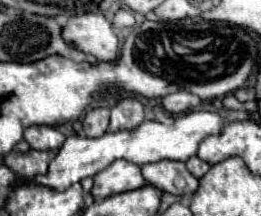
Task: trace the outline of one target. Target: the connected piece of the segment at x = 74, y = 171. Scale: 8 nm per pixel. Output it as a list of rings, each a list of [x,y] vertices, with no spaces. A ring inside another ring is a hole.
[[[186,112],[176,116],[172,124],[162,124],[156,120],[144,120],[138,128],[134,130],[120,130],[120,132],[106,132],[100,138],[86,138],[86,136],[70,136],[62,148],[58,150],[58,156],[50,162],[50,170],[46,176],[36,176],[38,184],[46,184],[56,190],[66,190],[70,184],[80,182],[86,176],[98,174],[102,168],[110,166],[114,160],[124,158],[134,164],[148,164],[148,162],[158,162],[158,160],[182,160],[186,162],[192,158],[200,146],[200,142],[206,136],[220,134],[222,128],[226,126],[226,120],[216,114],[216,112]]]

